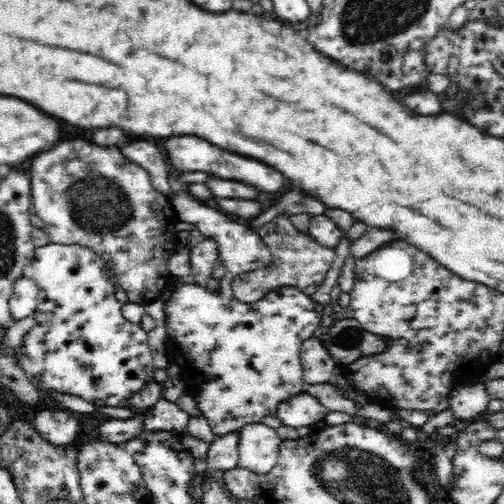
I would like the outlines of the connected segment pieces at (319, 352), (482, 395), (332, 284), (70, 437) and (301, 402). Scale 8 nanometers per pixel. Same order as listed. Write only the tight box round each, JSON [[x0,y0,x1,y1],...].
[[300,336,336,384],[448,384,490,420],[312,234,350,306],[32,410,82,444],[278,392,328,430]]

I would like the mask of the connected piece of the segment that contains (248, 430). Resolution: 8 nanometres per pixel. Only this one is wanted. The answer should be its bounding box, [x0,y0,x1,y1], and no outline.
[238,424,286,474]

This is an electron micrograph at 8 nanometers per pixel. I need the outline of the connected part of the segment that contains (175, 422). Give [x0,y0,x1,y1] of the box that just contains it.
[146,396,190,440]

